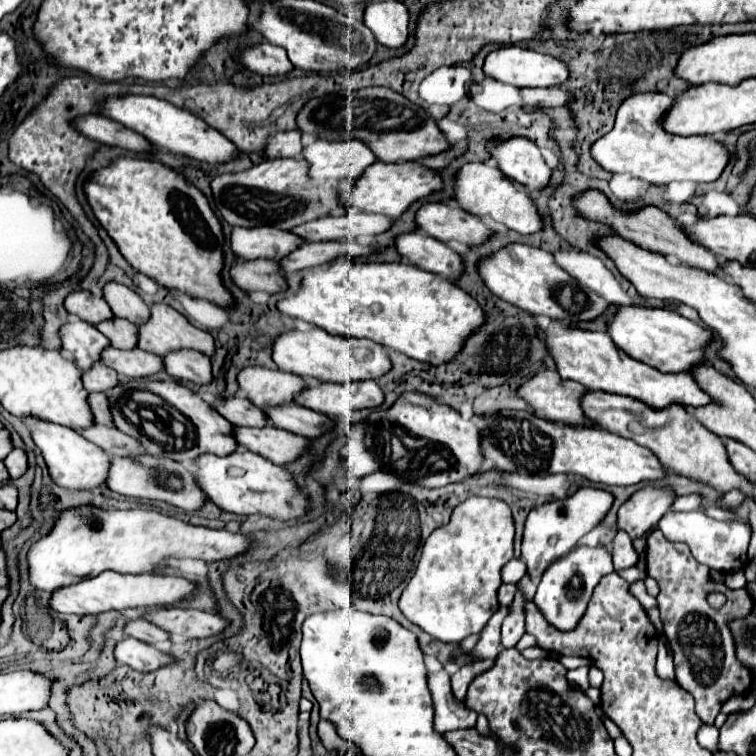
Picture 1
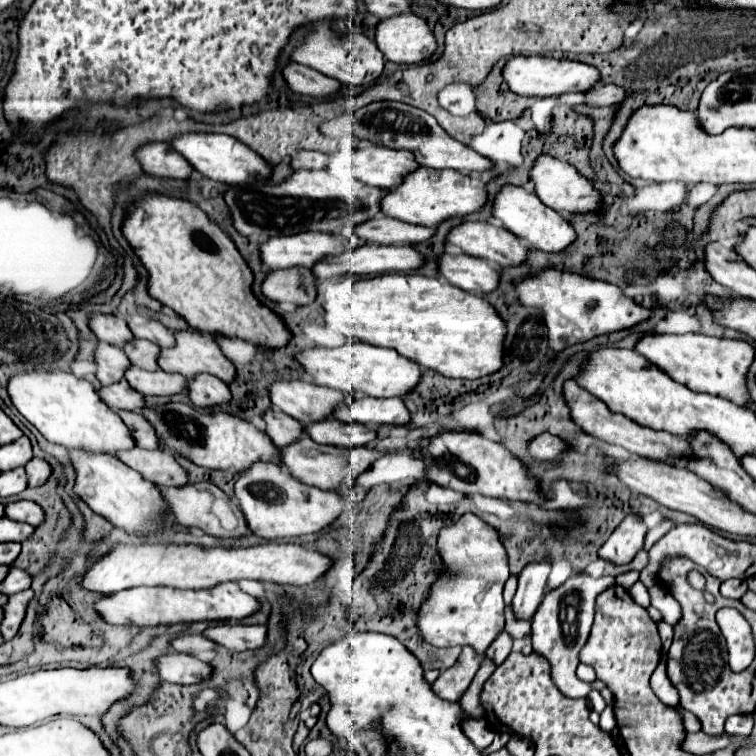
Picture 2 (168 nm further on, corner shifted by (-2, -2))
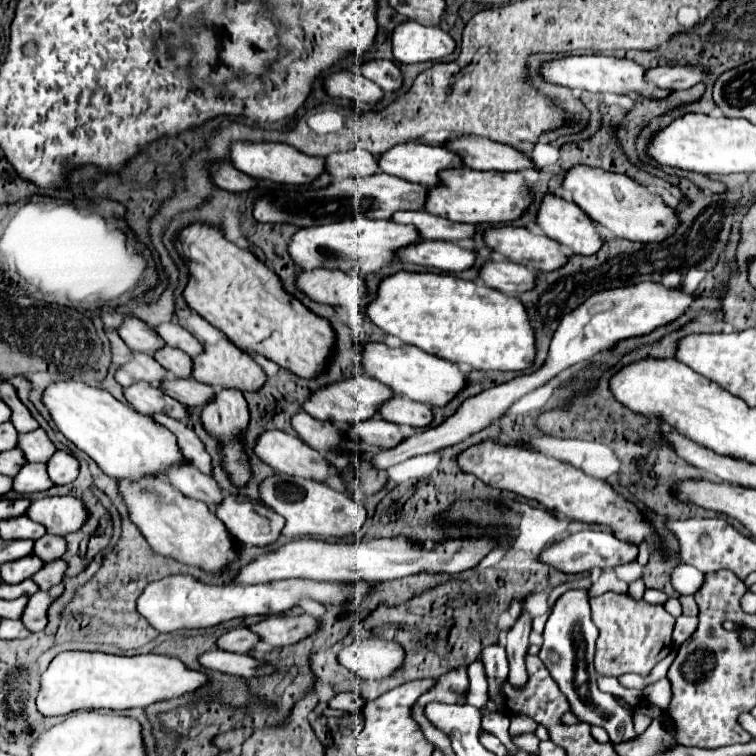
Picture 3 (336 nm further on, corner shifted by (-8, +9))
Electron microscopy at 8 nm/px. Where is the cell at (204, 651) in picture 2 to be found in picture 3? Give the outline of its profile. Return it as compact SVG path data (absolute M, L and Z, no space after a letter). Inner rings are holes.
M233 628L233 630L225 632L223 636L219 636L215 644L217 644L217 648L227 650L227 652L247 654L257 642L259 642L259 638L249 628Z

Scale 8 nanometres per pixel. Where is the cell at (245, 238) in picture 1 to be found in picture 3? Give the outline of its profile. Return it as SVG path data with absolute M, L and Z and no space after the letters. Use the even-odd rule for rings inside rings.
M359 216L355 220L301 228L291 236L287 252L293 258L293 262L303 270L339 268L343 272L361 270L365 274L373 274L379 268L397 262L395 252L417 240L419 240L419 234L415 232L415 228L407 228L391 220L367 220Z

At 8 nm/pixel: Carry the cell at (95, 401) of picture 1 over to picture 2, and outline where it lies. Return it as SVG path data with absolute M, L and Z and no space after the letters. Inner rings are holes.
M117 411L117 413L123 419L123 423L131 429L131 433L133 433L133 437L135 437L139 447L161 449L161 443L159 443L159 437L155 433L155 427L141 413L135 413L135 411Z

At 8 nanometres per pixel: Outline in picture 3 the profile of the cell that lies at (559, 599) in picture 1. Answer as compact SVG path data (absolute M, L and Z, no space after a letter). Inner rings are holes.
M567 590L563 596L559 596L559 600L551 608L551 614L543 630L543 646L541 646L539 658L551 672L553 680L559 684L561 692L567 696L571 704L571 712L577 714L579 720L587 724L603 726L609 732L611 740L617 744L623 740L631 740L637 734L633 730L631 712L619 706L613 696L603 694L597 688L597 672L593 668L597 626L591 620L589 598L591 598L589 590ZM553 656L557 656L555 662L553 662Z

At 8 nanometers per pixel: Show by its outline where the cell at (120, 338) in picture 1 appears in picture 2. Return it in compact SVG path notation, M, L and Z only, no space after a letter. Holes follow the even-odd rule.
M133 339L123 347L123 351L135 367L141 367L145 371L157 371L159 369L157 355L161 349L155 343L145 341L145 339Z

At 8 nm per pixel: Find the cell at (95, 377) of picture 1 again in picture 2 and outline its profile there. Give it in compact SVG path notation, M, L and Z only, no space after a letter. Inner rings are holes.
M123 379L119 383L113 383L109 387L101 387L99 397L113 409L127 409L127 411L141 411L145 407L145 399L141 393L131 389L131 385Z

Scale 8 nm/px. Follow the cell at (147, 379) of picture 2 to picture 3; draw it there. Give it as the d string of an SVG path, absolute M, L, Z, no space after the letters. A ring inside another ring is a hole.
M165 378L159 388L185 406L203 406L215 394L213 386L201 384L193 378Z

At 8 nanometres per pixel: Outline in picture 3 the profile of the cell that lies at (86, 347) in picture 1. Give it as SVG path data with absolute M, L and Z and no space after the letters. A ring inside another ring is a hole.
M131 352L131 360L115 370L115 380L121 386L133 384L135 380L143 380L143 382L157 386L159 380L163 378L167 378L165 368L157 364L153 356L147 356L143 352Z

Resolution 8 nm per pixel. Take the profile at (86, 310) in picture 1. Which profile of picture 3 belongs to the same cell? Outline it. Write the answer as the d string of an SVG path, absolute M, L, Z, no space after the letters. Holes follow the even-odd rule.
M127 316L123 318L121 326L117 328L121 340L135 352L147 352L147 354L153 354L155 350L159 350L161 346L165 346L163 338L151 330L145 322L141 322L139 318L135 316Z

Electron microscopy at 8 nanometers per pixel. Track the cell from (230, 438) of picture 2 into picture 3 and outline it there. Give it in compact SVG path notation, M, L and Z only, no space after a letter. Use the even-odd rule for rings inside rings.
M283 430L261 432L253 452L263 464L277 472L313 478L319 482L325 482L331 474L335 474L335 468L327 464L321 452L301 444L295 434L287 434Z

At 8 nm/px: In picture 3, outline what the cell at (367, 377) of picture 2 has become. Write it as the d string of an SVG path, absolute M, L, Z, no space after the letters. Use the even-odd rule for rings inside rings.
M367 342L363 346L363 372L371 378L377 378L381 384L391 388L397 396L423 402L429 406L445 406L465 384L465 374L459 366L431 356L417 346L391 348L383 342Z

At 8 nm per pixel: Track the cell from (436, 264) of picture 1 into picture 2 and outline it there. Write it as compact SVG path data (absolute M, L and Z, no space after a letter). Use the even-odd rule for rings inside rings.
M441 255L441 279L477 295L487 295L499 287L499 267L469 255Z

